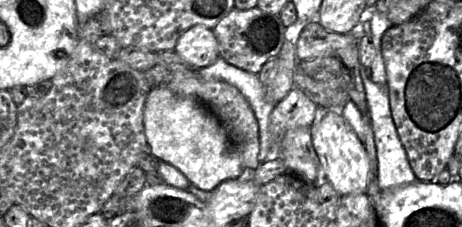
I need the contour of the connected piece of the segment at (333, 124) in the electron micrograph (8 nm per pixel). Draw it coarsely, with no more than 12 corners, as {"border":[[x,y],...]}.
{"border":[[319,107],[310,127],[326,181],[365,193],[364,144],[341,112]]}

